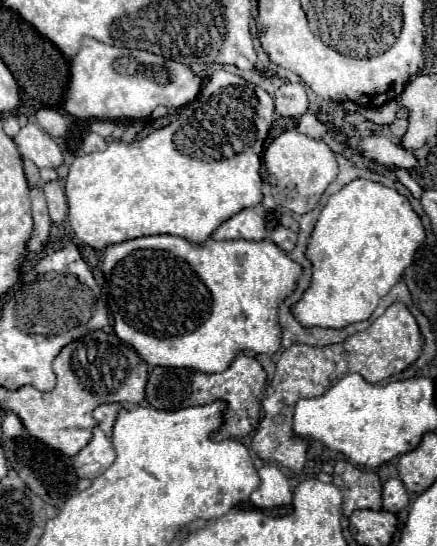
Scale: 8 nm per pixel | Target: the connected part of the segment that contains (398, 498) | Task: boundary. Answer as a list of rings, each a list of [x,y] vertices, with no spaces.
[[[388,479],[384,483],[382,503],[384,503],[384,509],[390,513],[400,513],[408,505],[408,493],[400,479]]]

